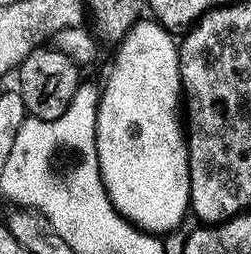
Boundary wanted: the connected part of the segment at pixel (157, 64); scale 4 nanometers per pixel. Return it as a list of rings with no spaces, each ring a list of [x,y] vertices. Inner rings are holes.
[[[138,19],[116,46],[113,66],[97,102],[97,163],[110,203],[130,224],[146,233],[165,235],[176,230],[189,209],[189,147],[179,116],[181,59],[174,34],[156,20]]]

